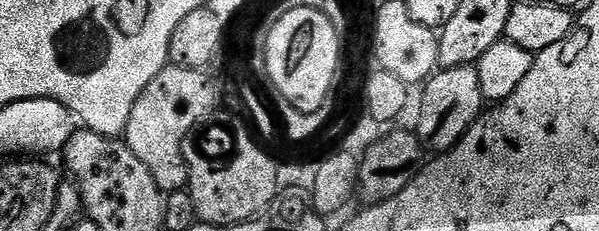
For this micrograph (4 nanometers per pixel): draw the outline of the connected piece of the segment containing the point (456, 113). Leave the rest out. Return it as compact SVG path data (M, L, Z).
M458 66L437 71L423 85L420 96L420 128L418 135L425 149L433 148L436 154L443 154L456 147L469 128L480 119L486 108L486 101L475 67Z

